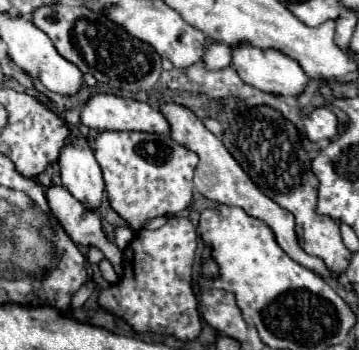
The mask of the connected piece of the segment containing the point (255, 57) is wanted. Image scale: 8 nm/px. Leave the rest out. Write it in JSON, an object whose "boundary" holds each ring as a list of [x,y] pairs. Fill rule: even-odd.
{"boundary":[[[239,43],[231,49],[231,67],[245,83],[275,95],[299,95],[307,83],[305,71],[301,71],[301,67],[297,67],[297,63],[293,63],[293,59],[289,59],[285,53],[273,49],[259,49],[249,43]]]}

